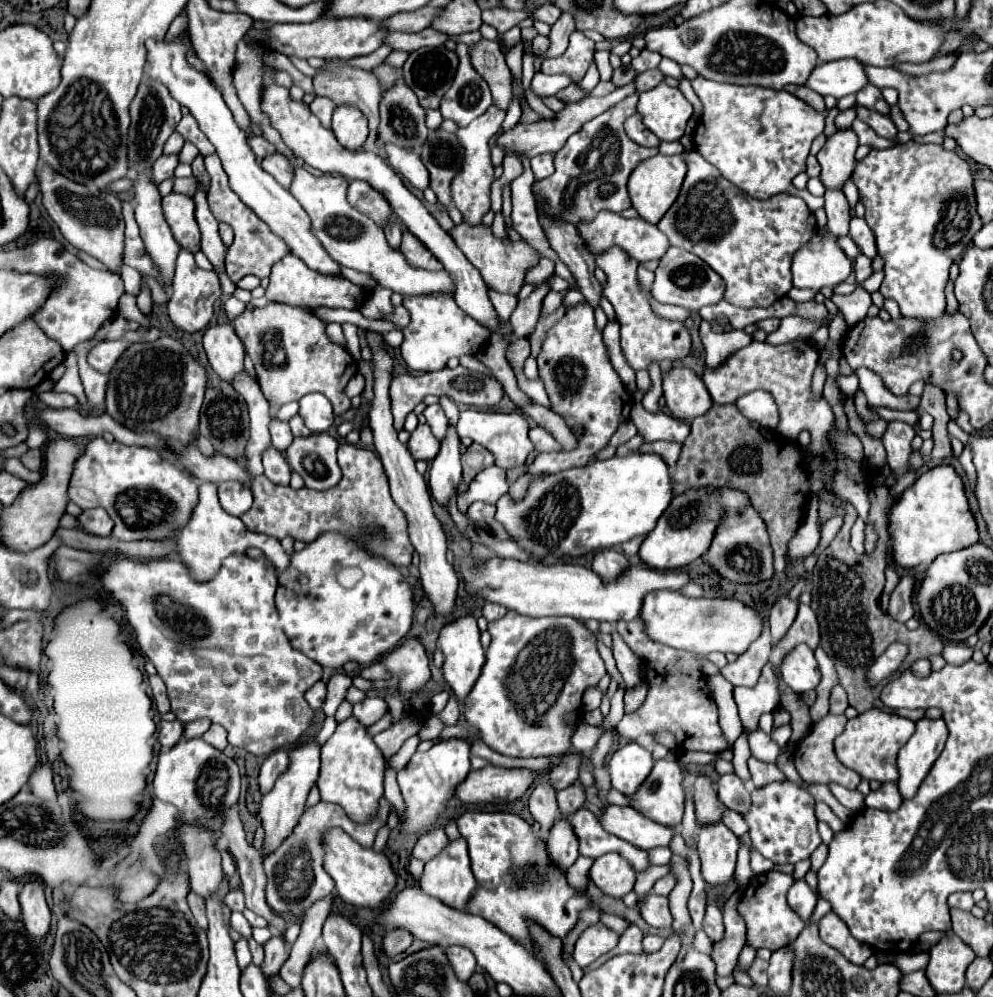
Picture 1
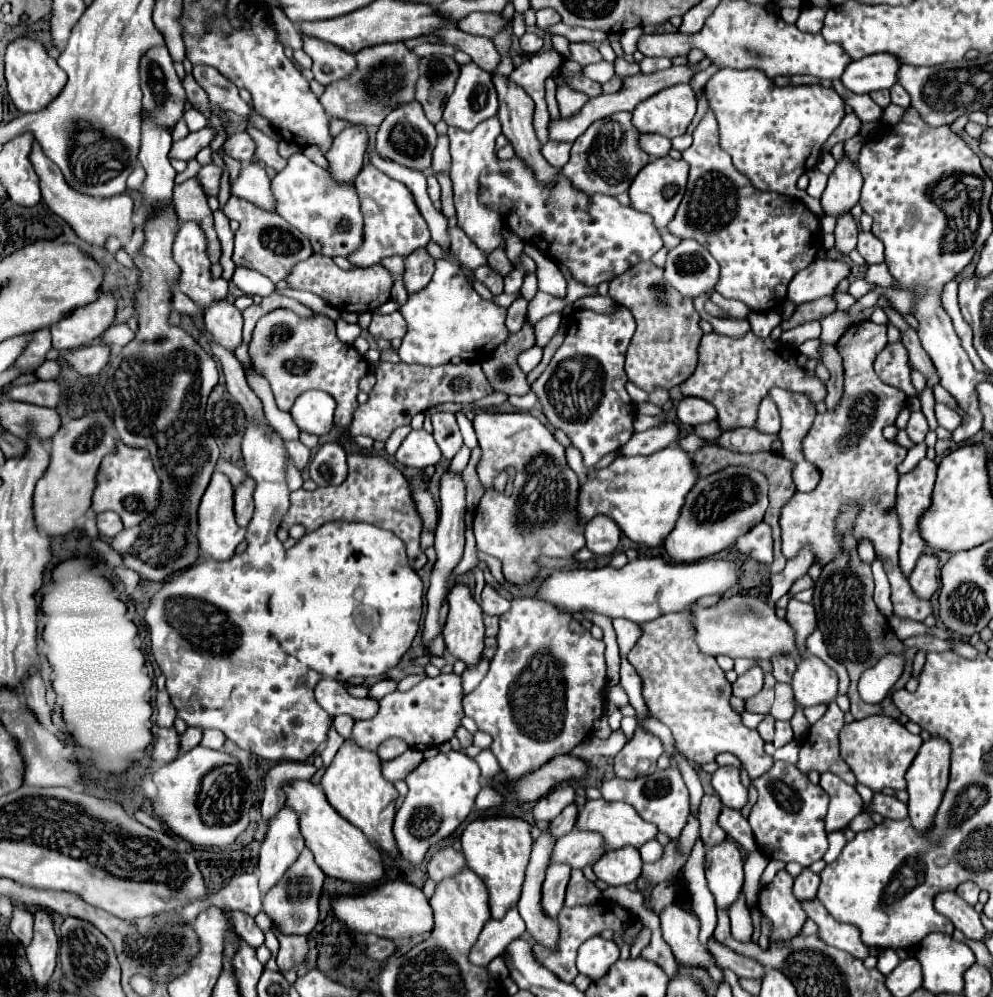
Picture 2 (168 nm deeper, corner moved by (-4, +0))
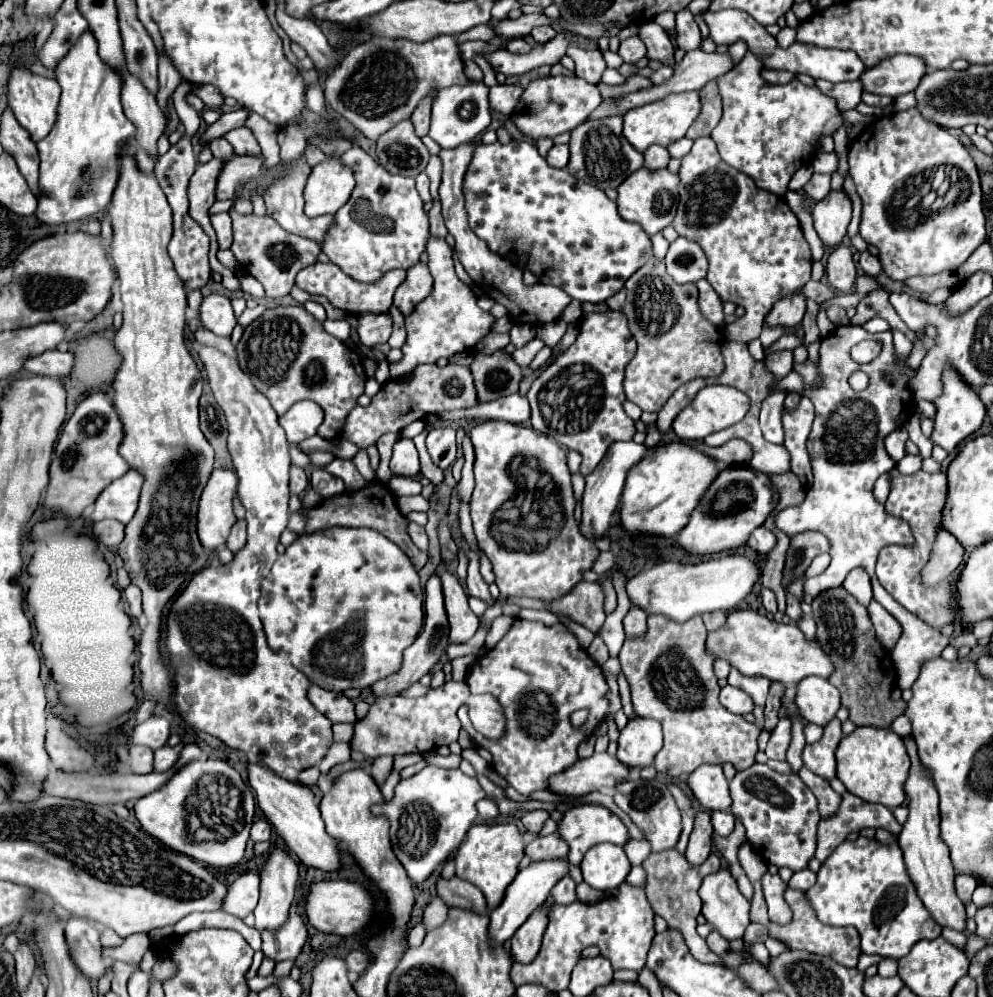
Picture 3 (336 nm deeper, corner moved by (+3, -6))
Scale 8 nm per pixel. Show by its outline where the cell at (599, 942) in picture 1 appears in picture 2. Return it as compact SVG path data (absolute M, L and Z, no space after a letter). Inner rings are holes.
M591 937L579 947L577 971L587 975L591 981L601 979L609 967L619 959L619 947L603 937Z

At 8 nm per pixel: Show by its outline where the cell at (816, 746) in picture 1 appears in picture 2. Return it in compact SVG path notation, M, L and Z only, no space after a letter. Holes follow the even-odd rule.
M833 701L827 713L809 729L801 749L799 749L799 763L797 767L803 773L817 769L819 773L835 773L845 783L855 785L855 777L849 771L847 763L839 755L839 731L843 727L843 711Z

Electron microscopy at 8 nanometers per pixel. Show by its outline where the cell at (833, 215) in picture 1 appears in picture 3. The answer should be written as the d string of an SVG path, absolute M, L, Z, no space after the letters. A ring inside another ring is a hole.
M838 245L828 257L826 275L836 291L852 291L856 281L856 265L852 259L852 249L848 245Z

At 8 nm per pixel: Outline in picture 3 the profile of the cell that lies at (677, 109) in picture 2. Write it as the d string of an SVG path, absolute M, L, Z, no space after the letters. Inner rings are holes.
M686 91L678 95L668 95L660 101L654 101L650 105L636 107L624 115L624 137L642 153L646 151L652 143L658 143L662 147L668 147L670 143L682 139L692 125L692 121L700 113L700 99L698 91Z

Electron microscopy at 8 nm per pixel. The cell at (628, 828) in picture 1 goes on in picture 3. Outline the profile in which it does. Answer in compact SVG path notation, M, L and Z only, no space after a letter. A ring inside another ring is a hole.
M576 805L572 809L568 809L564 813L564 819L558 823L558 833L562 839L566 839L570 851L568 851L568 861L570 865L580 867L582 857L586 855L588 849L592 849L598 843L614 843L614 845L622 845L626 843L626 839L630 839L628 835L628 827L622 823L622 819L612 813L610 809L602 807L602 805Z

